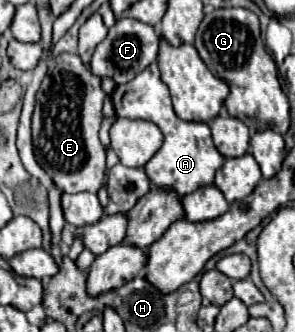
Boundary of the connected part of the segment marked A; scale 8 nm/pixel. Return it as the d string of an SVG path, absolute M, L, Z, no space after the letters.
M150 64L132 82L116 86L110 98L114 102L114 110L118 116L146 118L154 122L164 134L162 148L144 166L152 184L166 190L176 190L180 196L186 196L194 192L196 188L214 182L214 174L224 164L224 156L216 150L206 122L186 122L176 116L172 108L172 100L170 100L170 90L160 80L160 72L156 64Z

